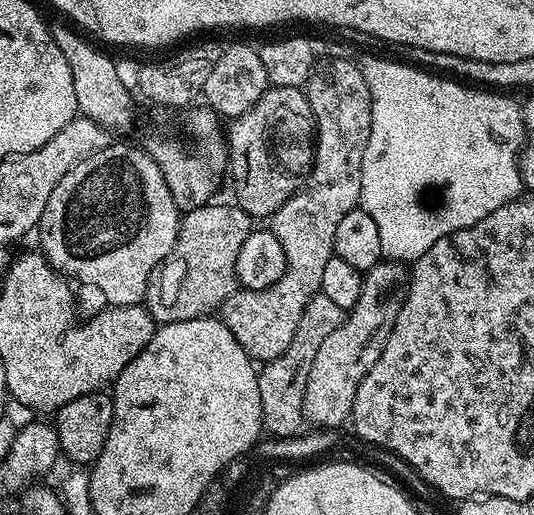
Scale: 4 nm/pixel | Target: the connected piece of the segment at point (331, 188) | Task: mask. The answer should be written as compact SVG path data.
M334 57L331 61L319 60L310 72L304 92L314 112L316 126L314 167L304 188L292 194L268 221L270 232L276 235L276 239L280 239L280 247L284 247L286 273L267 289L239 288L231 297L224 299L220 310L224 327L228 327L232 335L236 335L236 343L244 347L246 354L255 363L271 361L288 351L288 343L292 343L292 335L296 335L296 327L300 323L300 315L304 315L304 307L308 307L310 300L322 292L320 279L324 275L324 266L328 264L328 259L334 256L336 226L340 219L344 219L344 215L348 215L348 211L359 208L362 200L360 179L362 160L370 134L370 92L368 83L364 83L361 68L342 57Z

